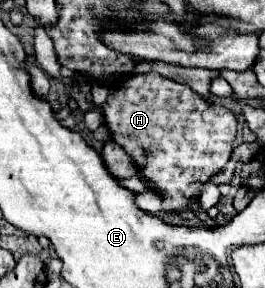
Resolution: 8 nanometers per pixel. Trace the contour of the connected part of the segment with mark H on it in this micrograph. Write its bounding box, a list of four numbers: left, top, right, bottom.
[102,72,238,212]

